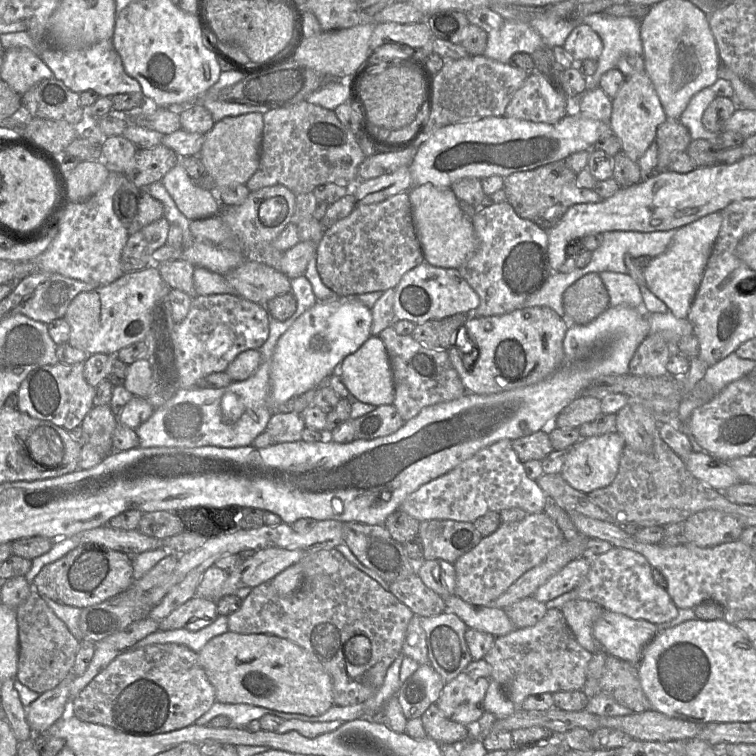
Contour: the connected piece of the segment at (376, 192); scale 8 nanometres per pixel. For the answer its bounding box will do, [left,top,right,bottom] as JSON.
[351,166,412,206]

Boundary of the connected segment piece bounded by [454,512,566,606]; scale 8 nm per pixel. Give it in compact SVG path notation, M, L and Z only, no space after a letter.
M545 512L527 514L518 522L503 522L494 533L483 537L476 547L454 563L455 595L473 606L487 606L565 540L561 529Z

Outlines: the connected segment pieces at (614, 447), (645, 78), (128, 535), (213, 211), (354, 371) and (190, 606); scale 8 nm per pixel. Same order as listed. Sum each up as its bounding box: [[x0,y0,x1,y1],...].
[[560,432,625,493],[610,71,666,162],[67,525,163,556],[161,161,222,221],[338,336,395,406],[159,596,218,630]]

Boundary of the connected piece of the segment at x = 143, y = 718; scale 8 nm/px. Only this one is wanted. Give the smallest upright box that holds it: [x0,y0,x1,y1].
[72,643,215,736]

